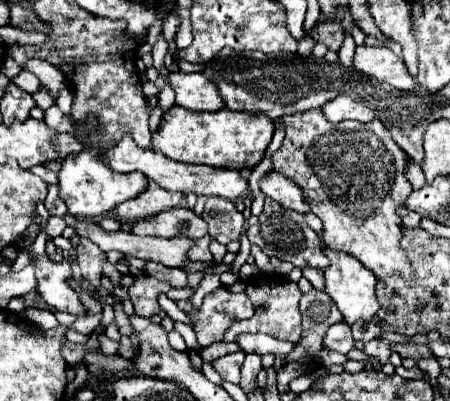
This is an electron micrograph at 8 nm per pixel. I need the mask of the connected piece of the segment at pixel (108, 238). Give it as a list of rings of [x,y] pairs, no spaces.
[[[69,213],[63,217],[67,227],[73,227],[75,233],[79,237],[87,237],[91,241],[95,241],[95,245],[99,245],[101,251],[111,251],[111,249],[117,249],[121,251],[123,255],[129,255],[129,257],[139,257],[139,259],[145,259],[145,261],[155,261],[155,263],[161,263],[165,267],[177,267],[185,261],[185,253],[187,249],[191,247],[193,239],[187,239],[187,237],[173,237],[173,239],[161,239],[161,237],[137,237],[129,231],[117,231],[117,233],[109,233],[109,231],[103,231],[101,225],[97,225],[95,221],[87,221],[87,219],[75,219],[75,217],[69,217]]]

